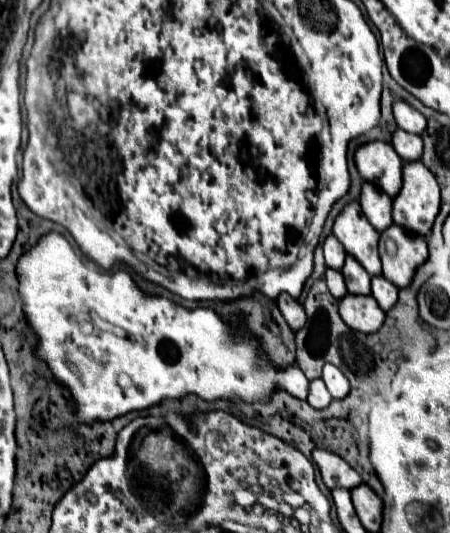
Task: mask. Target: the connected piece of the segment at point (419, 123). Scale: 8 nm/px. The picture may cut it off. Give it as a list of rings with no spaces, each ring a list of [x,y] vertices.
[[[397,100],[397,102],[395,102],[393,112],[395,112],[395,120],[397,120],[399,128],[405,130],[405,132],[413,132],[413,134],[419,134],[419,136],[421,136],[421,132],[427,128],[427,122],[425,122],[423,114],[417,112],[417,110],[413,110],[413,108],[411,108],[407,102],[403,102],[403,100]]]

